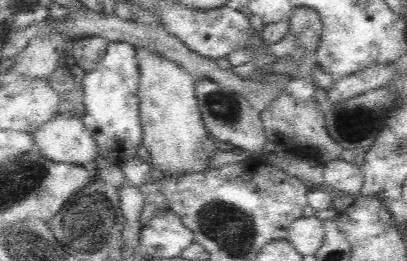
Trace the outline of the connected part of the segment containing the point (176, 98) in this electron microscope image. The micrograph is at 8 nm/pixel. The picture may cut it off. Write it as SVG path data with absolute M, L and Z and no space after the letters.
M137 48L137 62L141 70L139 102L141 102L141 126L143 146L151 154L151 166L165 176L185 176L191 172L203 172L213 156L209 148L211 134L203 122L201 108L195 96L195 78L181 72L177 64L163 56Z

